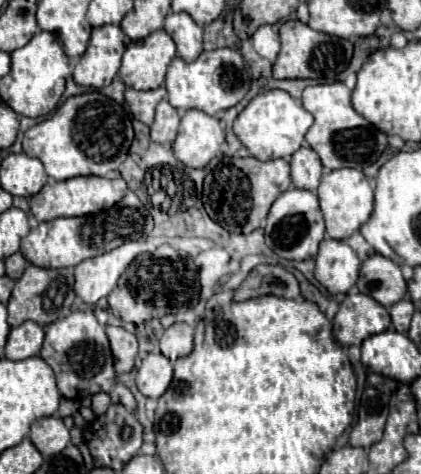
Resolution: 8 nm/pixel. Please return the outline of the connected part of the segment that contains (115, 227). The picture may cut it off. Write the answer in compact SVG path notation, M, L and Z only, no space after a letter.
M128 191L122 201L118 201L114 207L106 211L98 211L94 215L84 215L84 217L58 217L58 219L40 223L22 239L20 253L36 267L46 267L46 269L74 267L84 259L112 251L124 241L146 237L152 231L152 227L154 227L154 221L150 219L150 213L146 211L146 207L140 203L140 199L132 191Z

